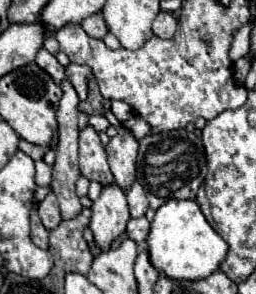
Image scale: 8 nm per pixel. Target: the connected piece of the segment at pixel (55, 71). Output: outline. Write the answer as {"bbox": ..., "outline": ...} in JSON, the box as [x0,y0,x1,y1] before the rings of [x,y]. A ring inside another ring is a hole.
{"bbox":[37,49,65,83],"outline":[[[41,49],[39,53],[37,53],[37,65],[43,69],[43,71],[47,71],[53,79],[55,79],[55,83],[61,83],[63,79],[65,79],[65,67],[55,59],[55,55],[51,55],[47,49]]]}

